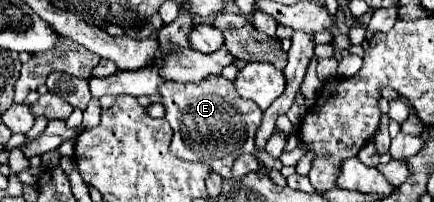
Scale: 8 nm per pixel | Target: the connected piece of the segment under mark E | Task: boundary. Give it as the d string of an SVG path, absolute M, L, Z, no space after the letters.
M207 76L201 82L163 82L157 88L161 104L167 104L165 120L173 128L171 152L177 156L183 154L183 160L199 160L209 164L223 178L231 178L233 160L241 154L257 156L267 170L281 170L283 164L279 158L273 158L265 150L259 150L255 144L255 132L261 126L263 112L261 108L237 94L233 82L223 76Z

